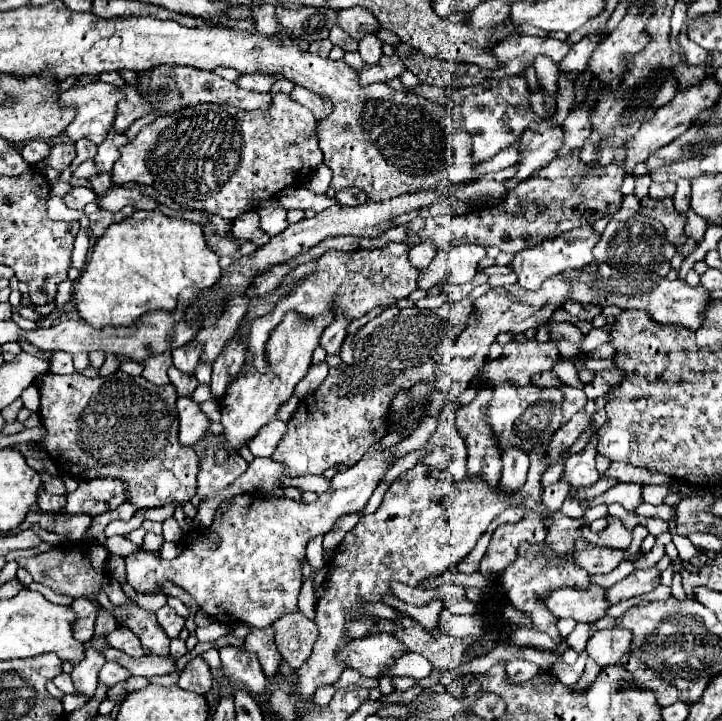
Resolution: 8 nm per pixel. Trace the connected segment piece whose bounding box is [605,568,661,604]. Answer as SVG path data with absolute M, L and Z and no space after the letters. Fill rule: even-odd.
M655 568L649 570L635 570L633 574L629 574L627 578L623 578L621 582L613 584L611 588L605 590L607 602L609 604L617 604L621 600L639 596L639 594L647 594L651 590L655 590L659 586L659 572Z

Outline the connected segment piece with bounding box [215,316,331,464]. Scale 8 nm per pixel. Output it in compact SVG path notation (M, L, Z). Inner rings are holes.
M285 316L267 342L267 360L271 360L271 372L267 372L267 376L259 376L259 372L247 372L247 368L241 370L237 380L227 388L227 396L223 396L223 400L219 402L223 432L219 434L219 448L215 452L217 464L229 460L231 452L239 452L257 436L257 432L269 420L277 418L277 410L281 408L281 404L285 404L293 396L295 386L307 376L313 350L319 346L319 336L329 324L331 320L327 320L327 316L319 316L319 320Z

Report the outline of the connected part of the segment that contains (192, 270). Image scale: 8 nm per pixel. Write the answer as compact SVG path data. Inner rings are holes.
M137 210L121 224L113 224L111 228L107 228L107 232L97 240L83 268L83 274L75 284L73 296L77 302L79 316L95 328L133 326L151 308L175 310L179 304L179 294L185 288L195 288L199 292L205 292L207 288L213 288L219 278L221 278L219 256L215 256L207 248L207 244L203 244L203 228L199 224L193 224L189 220L169 218L161 212Z

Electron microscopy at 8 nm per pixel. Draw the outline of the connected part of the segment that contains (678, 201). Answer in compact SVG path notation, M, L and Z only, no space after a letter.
M687 178L677 180L677 192L675 192L673 200L675 200L675 206L681 208L683 212L689 210L689 202L691 202L691 180L687 180Z

